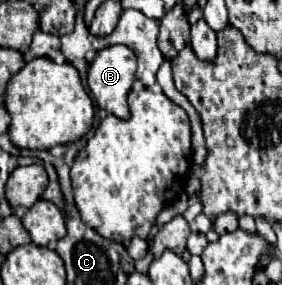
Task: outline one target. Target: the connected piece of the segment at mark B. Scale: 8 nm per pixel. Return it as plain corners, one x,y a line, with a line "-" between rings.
112,45
96,53
88,67
88,87
98,105
108,113
126,119
128,91
134,81
136,57
126,45

